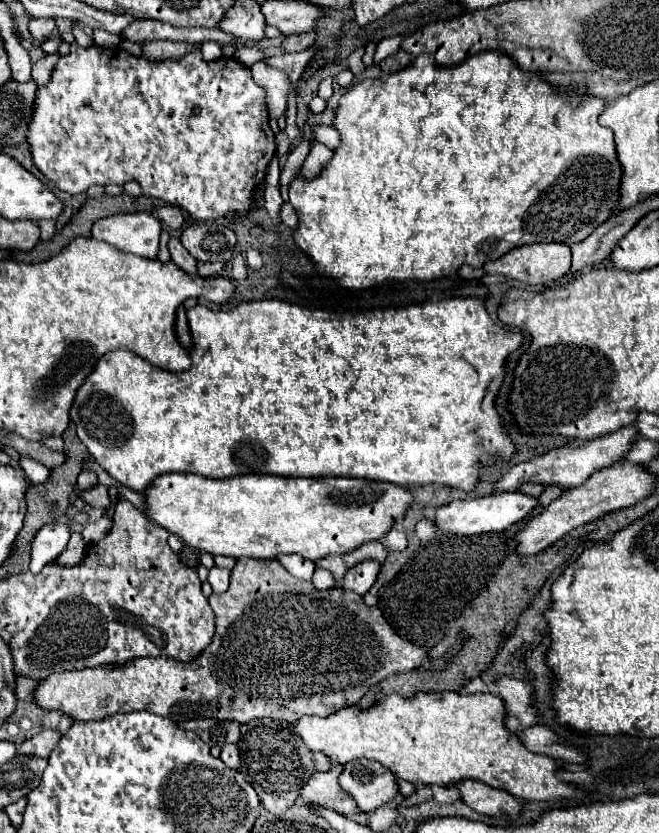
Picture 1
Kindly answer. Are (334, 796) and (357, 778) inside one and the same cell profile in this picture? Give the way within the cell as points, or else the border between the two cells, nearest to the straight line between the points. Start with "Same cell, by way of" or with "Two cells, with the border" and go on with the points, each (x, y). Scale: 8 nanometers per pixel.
Two cells, with the border (343, 766), (343, 771), (339, 778), (340, 787), (346, 793), (348, 793), (348, 795), (351, 795), (356, 800), (360, 814)

